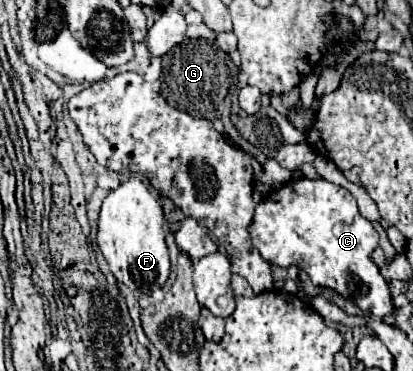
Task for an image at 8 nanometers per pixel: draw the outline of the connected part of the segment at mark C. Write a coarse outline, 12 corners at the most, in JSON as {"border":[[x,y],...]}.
{"border":[[285,182],[251,242],[379,320],[395,314],[369,258],[379,234],[349,190]]}

